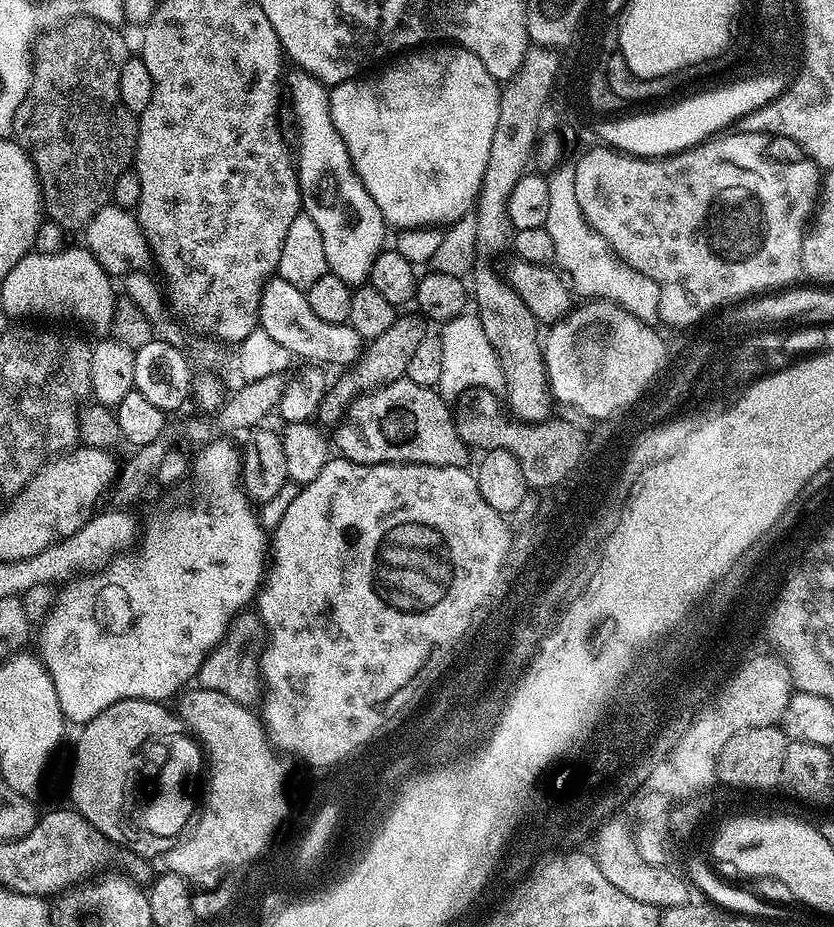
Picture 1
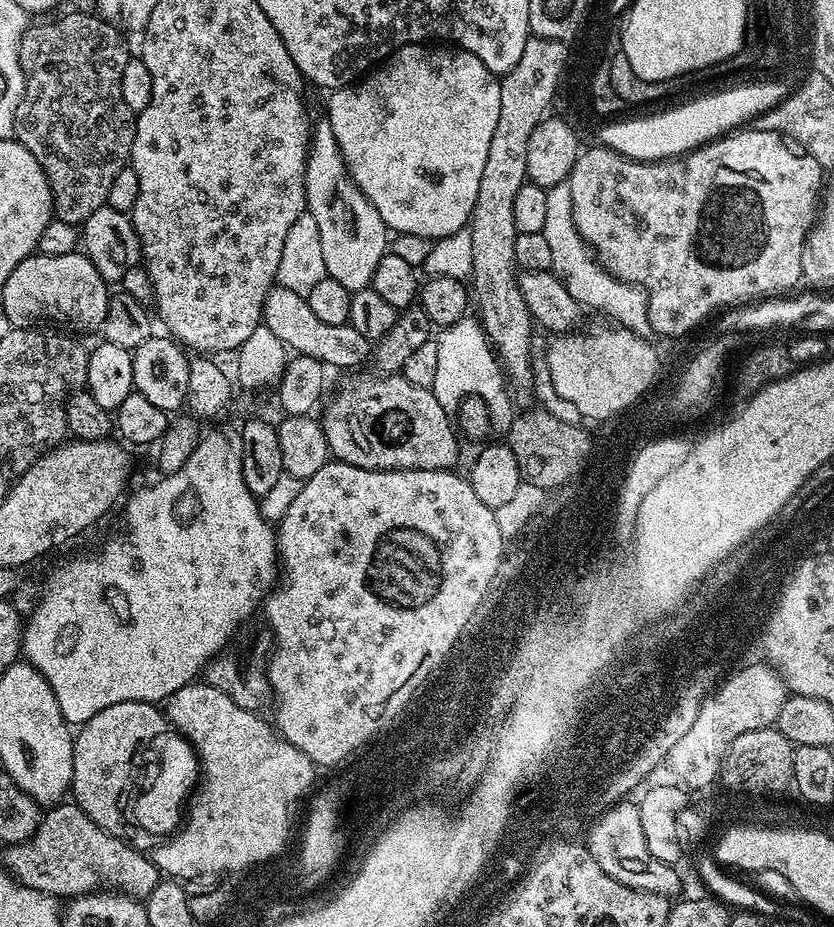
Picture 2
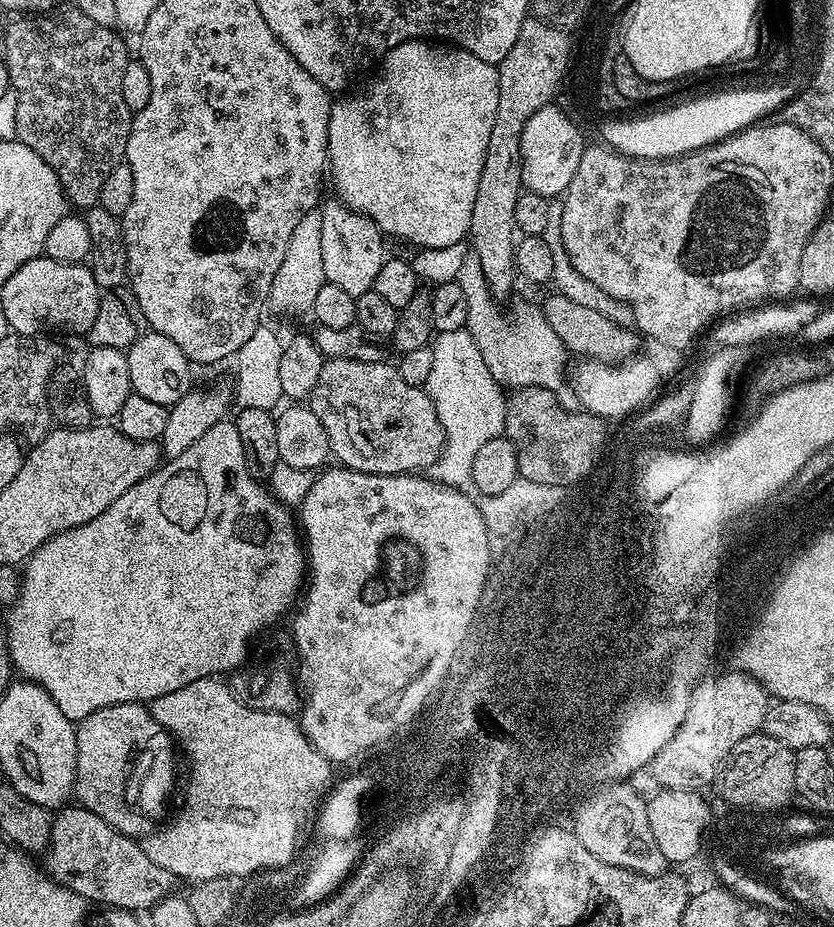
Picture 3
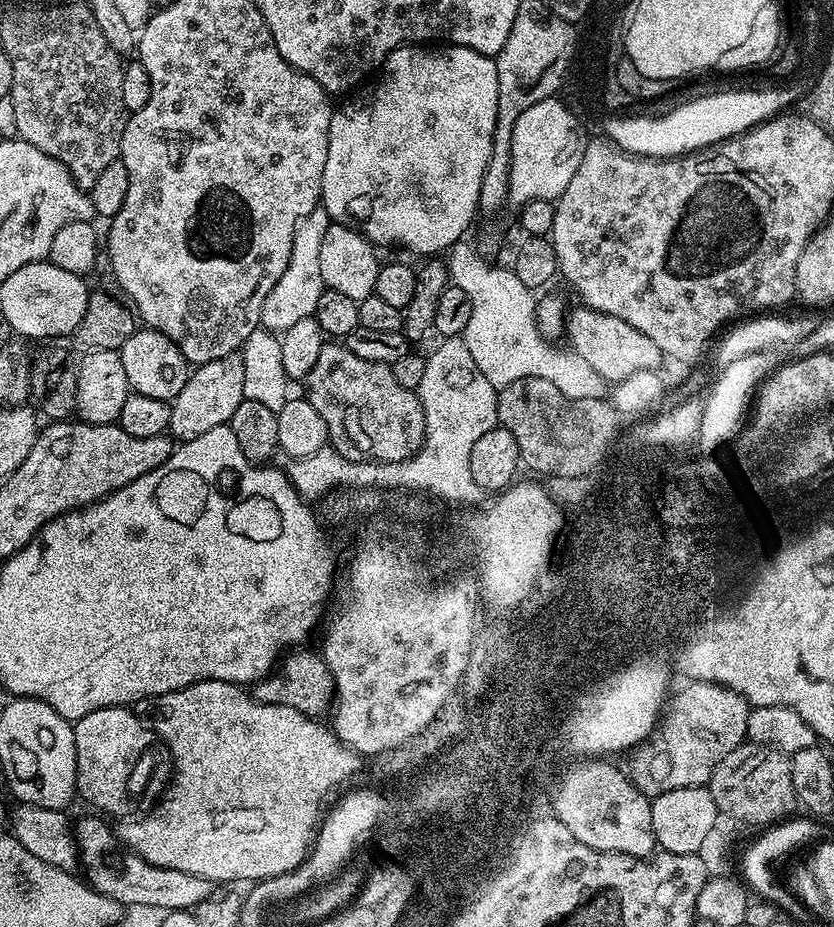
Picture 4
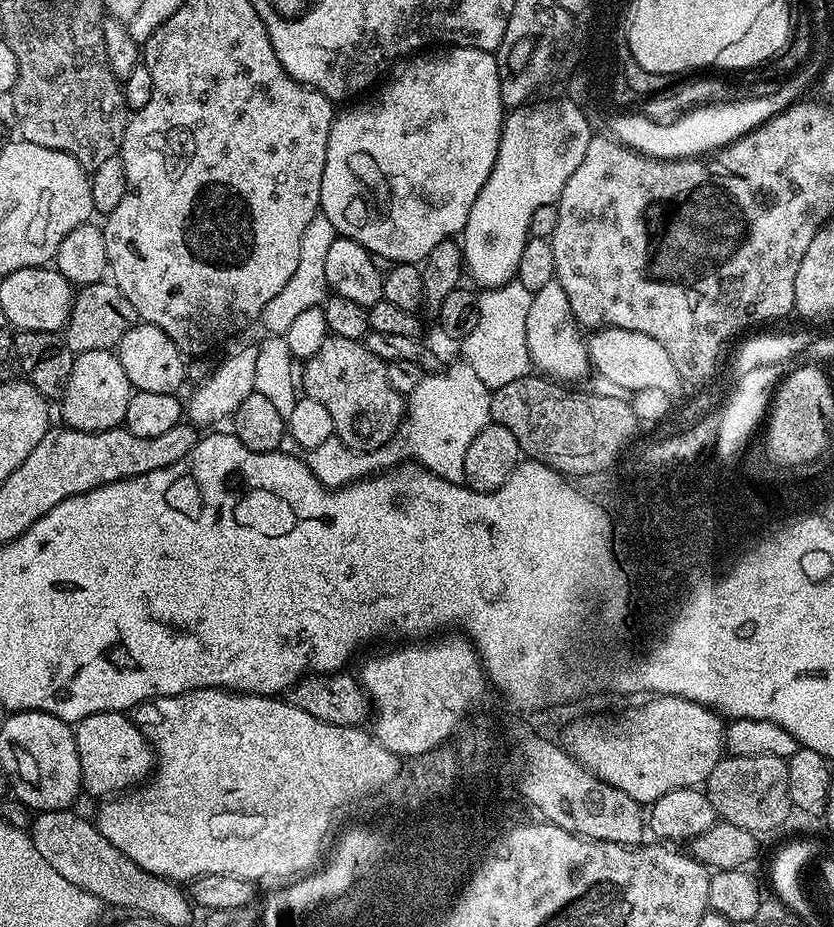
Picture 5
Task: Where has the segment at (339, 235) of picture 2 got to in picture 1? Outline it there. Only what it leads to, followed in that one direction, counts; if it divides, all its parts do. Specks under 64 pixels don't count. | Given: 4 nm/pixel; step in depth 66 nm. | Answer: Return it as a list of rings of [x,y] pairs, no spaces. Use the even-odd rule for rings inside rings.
[[[299,70],[293,71],[293,76],[286,80],[286,88],[292,91],[292,116],[296,119],[296,144],[300,149],[294,152],[294,167],[300,187],[300,203],[302,212],[309,216],[321,231],[323,249],[328,263],[328,272],[342,278],[350,286],[360,286],[367,281],[370,266],[374,266],[374,258],[385,247],[384,228],[386,221],[382,210],[378,210],[378,202],[370,198],[370,190],[362,186],[362,178],[352,165],[350,154],[346,150],[346,142],[342,142],[342,134],[334,128],[330,118],[329,89],[315,80],[313,76]]]

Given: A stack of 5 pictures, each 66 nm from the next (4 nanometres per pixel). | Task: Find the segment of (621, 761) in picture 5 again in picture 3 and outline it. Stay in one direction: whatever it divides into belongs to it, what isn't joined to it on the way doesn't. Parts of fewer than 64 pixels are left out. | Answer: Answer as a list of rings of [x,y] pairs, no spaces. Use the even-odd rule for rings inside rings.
[[[731,676],[729,679],[720,680],[719,683],[705,684],[705,686],[699,687],[699,691],[697,691],[692,697],[692,704],[689,706],[689,712],[684,715],[684,721],[682,722],[680,729],[674,734],[673,740],[668,742],[668,744],[662,748],[661,752],[651,762],[650,768],[651,771],[656,771],[656,780],[660,783],[659,787],[661,789],[674,788],[674,782],[684,780],[684,766],[696,766],[696,762],[698,762],[698,764],[702,764],[702,762],[712,762],[710,772],[706,774],[706,776],[710,776],[712,774],[712,768],[715,768],[717,761],[720,760],[721,757],[724,757],[724,752],[726,752],[728,748],[731,748],[732,744],[734,744],[740,736],[744,736],[744,733],[751,732],[752,728],[755,728],[756,724],[764,727],[764,719],[767,716],[769,705],[770,697],[767,690],[764,689],[763,686],[752,676],[749,676],[747,679],[740,679],[740,676]]]

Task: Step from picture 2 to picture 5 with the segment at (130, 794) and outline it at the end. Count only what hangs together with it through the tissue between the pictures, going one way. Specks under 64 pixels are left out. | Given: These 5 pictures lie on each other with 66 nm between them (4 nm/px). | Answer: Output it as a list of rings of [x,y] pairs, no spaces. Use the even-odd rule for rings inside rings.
[[[99,712],[98,714],[90,714],[75,725],[74,731],[76,734],[78,762],[80,763],[80,782],[85,793],[89,792],[92,796],[100,796],[99,798],[121,793],[128,787],[139,785],[141,783],[140,776],[145,773],[146,776],[153,765],[153,745],[140,732],[139,726],[125,713]]]

